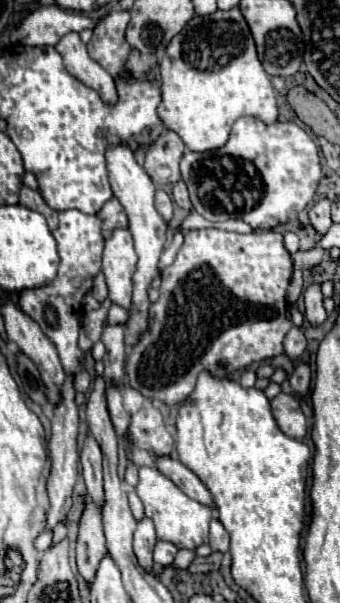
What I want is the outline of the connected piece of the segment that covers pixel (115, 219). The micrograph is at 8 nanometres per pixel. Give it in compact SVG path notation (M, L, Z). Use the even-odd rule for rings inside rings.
M110 198L96 216L102 220L104 238L110 238L116 228L122 228L122 204L116 198Z

